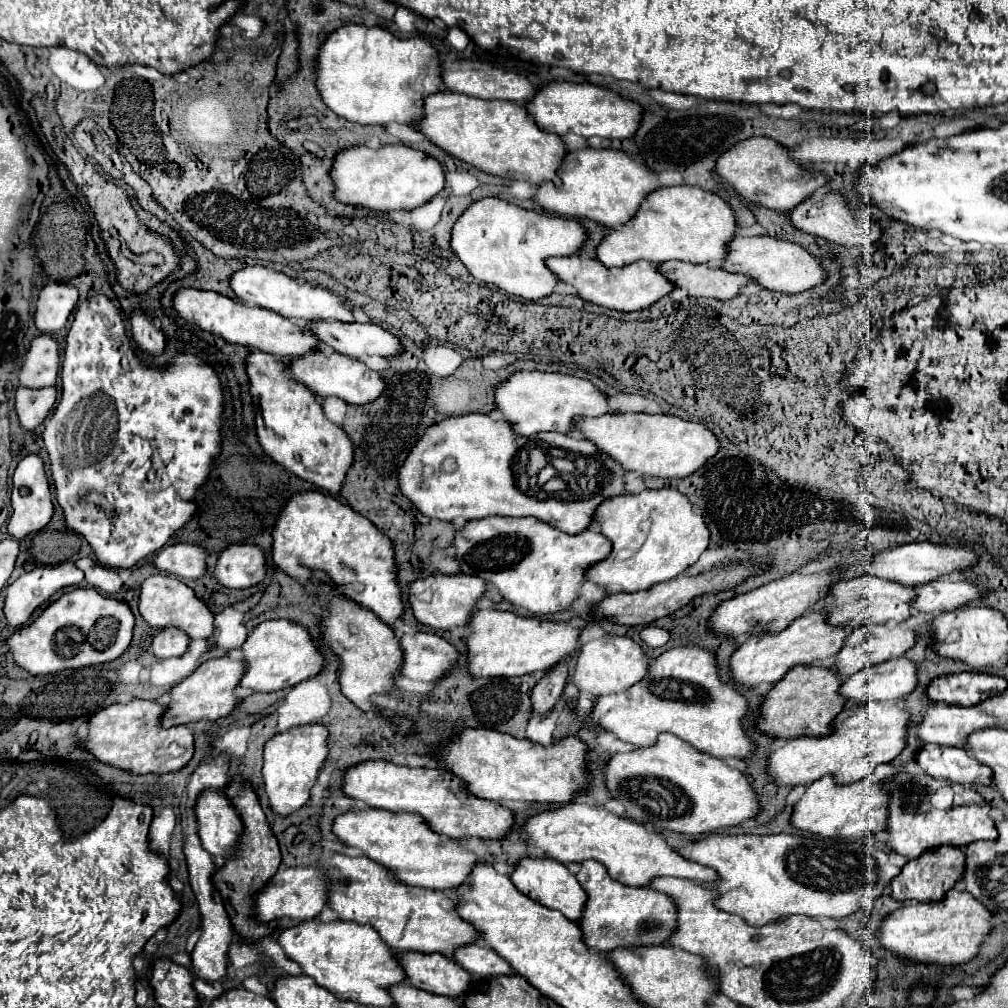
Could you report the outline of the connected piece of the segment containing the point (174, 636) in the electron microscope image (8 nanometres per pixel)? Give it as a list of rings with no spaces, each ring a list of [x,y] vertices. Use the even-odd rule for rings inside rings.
[[[167,627],[163,631],[159,631],[153,641],[151,641],[151,653],[157,657],[157,659],[167,659],[167,657],[179,657],[187,651],[187,643],[189,643],[189,637],[175,629],[175,627]]]

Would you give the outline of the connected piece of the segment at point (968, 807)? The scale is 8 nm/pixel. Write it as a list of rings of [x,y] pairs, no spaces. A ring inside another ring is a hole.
[[[899,771],[893,775],[891,781],[883,783],[883,791],[889,795],[887,799],[887,841],[885,845],[893,851],[899,853],[907,859],[915,859],[919,857],[923,851],[927,849],[935,849],[939,845],[953,845],[953,847],[963,847],[967,843],[973,841],[993,841],[997,839],[997,829],[993,819],[989,817],[989,803],[973,789],[965,787],[965,785],[953,785],[949,781],[941,781],[941,779],[933,779],[925,773],[921,775],[909,775],[905,771]]]

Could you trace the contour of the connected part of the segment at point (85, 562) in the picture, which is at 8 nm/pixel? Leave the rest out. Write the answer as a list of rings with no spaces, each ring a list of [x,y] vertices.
[[[89,557],[77,559],[75,565],[77,565],[77,569],[81,569],[85,573],[85,585],[87,587],[95,587],[97,591],[103,591],[107,595],[115,595],[123,585],[121,573],[113,567],[103,567]]]

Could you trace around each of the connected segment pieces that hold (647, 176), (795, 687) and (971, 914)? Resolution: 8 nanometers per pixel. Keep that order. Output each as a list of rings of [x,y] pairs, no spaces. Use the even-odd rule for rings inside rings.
[[[585,147],[563,157],[563,165],[557,169],[559,181],[541,181],[535,185],[533,203],[549,213],[567,219],[591,219],[605,227],[619,227],[633,217],[645,193],[659,187],[653,173],[635,163],[627,153],[617,149],[593,149]]]
[[[797,667],[791,669],[763,699],[757,717],[757,731],[773,739],[793,737],[823,737],[829,733],[831,721],[843,707],[839,695],[841,679],[829,667]]]
[[[949,889],[941,901],[933,903],[907,903],[891,915],[883,917],[875,939],[883,949],[895,953],[899,959],[907,959],[923,965],[959,965],[977,955],[977,947],[991,931],[991,913],[967,891]]]

